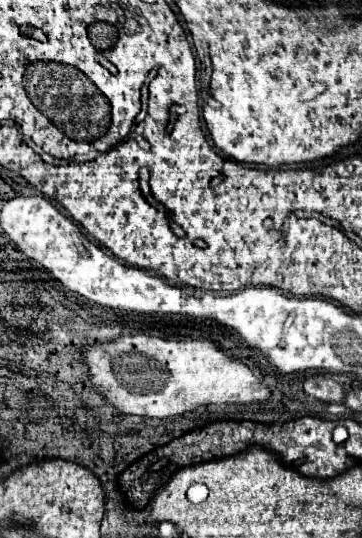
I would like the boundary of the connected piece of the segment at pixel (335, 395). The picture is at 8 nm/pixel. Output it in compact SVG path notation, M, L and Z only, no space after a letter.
M324 375L308 377L304 381L304 391L308 395L314 395L316 399L320 399L322 403L330 403L330 401L342 403L342 397L344 397L344 391L342 391L340 383L336 383L330 377L324 377Z

